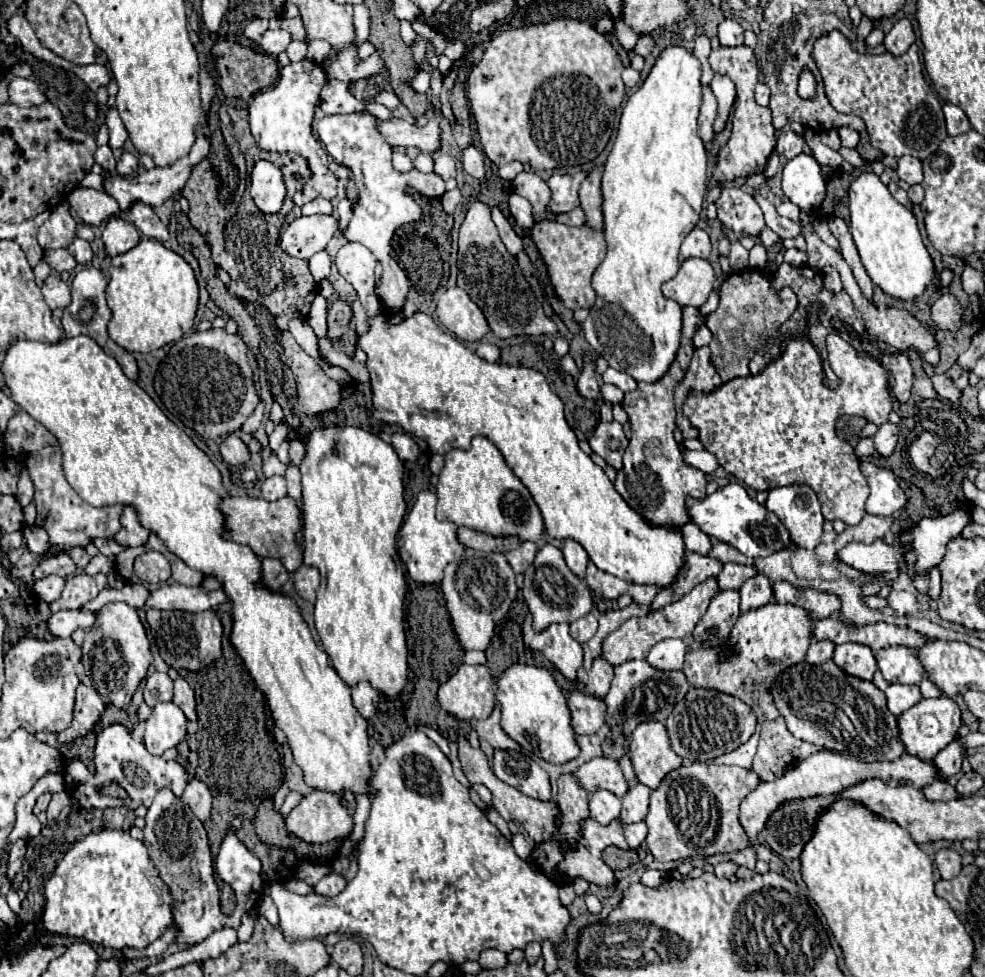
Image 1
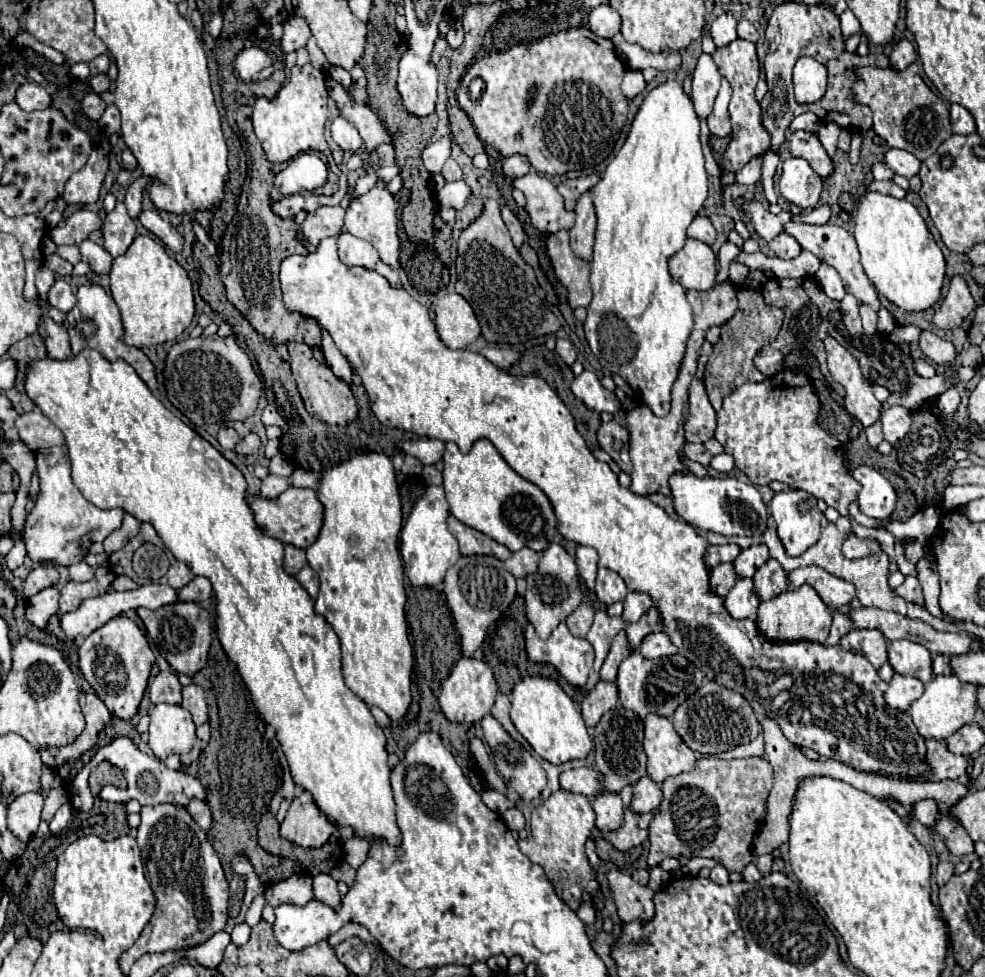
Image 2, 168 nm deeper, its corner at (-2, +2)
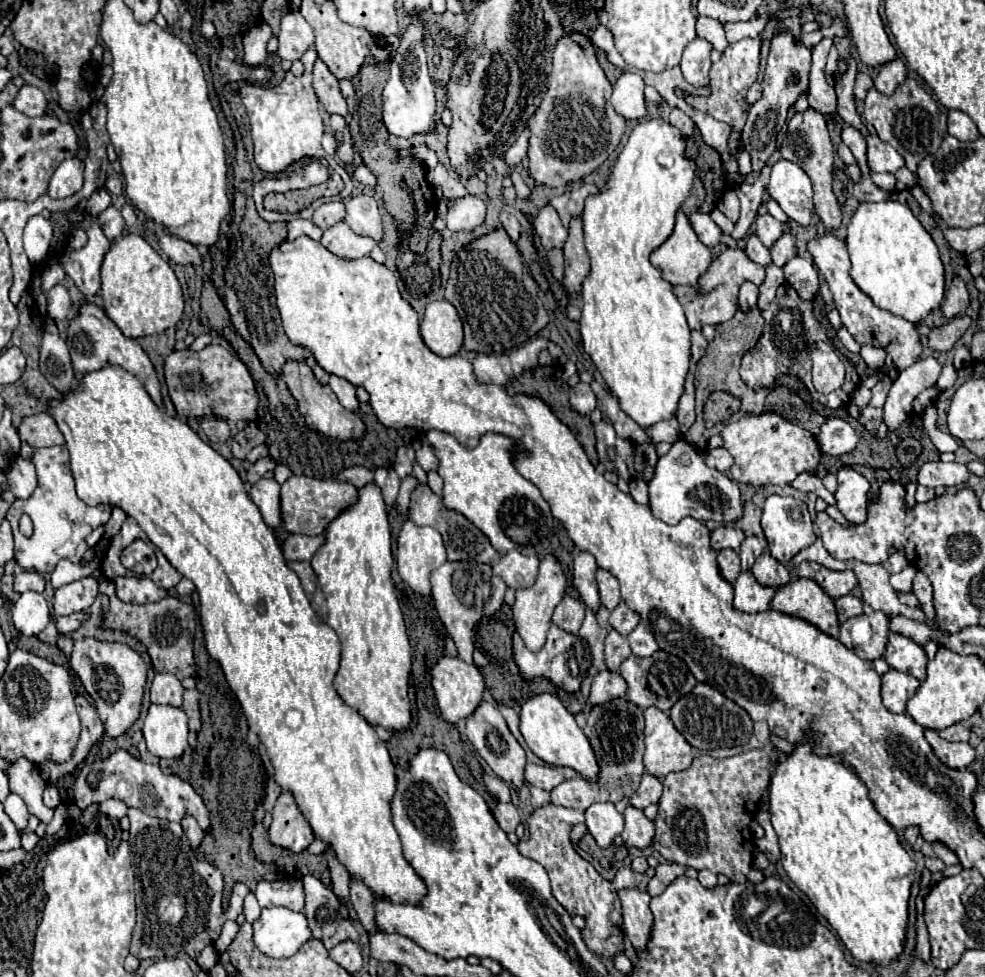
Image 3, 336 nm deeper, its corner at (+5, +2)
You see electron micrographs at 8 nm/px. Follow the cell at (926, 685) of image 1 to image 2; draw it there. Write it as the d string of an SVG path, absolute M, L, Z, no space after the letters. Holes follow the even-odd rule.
M945 654L933 656L933 674L949 674L949 672L951 672L949 656L945 656Z

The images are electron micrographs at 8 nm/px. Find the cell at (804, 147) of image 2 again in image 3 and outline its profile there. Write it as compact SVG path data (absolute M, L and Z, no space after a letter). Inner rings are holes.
M808 110L804 114L794 114L794 118L788 122L788 132L786 132L786 140L780 146L780 154L786 160L796 162L798 166L802 166L802 170L810 176L812 186L814 186L814 208L820 216L820 220L824 222L826 230L836 230L842 222L842 212L838 206L838 200L832 192L832 170L834 170L834 146L830 142L828 136L828 128L826 128L826 118L816 112L816 110Z

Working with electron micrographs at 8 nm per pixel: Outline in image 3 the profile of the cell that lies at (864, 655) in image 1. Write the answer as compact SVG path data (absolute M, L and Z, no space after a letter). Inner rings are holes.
M874 612L872 616L856 616L840 626L838 640L864 660L876 660L884 654L888 642L888 616Z

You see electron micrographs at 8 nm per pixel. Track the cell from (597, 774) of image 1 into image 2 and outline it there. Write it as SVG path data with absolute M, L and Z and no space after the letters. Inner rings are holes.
M575 768L569 772L561 772L559 784L567 792L585 794L589 798L599 794L599 774L595 774L595 768Z

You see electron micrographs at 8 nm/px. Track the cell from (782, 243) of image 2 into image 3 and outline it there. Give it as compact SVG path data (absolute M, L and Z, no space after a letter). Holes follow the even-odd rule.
M784 232L776 242L774 246L770 248L772 252L772 260L776 266L784 266L788 260L792 260L796 256L796 246L794 246L794 236Z

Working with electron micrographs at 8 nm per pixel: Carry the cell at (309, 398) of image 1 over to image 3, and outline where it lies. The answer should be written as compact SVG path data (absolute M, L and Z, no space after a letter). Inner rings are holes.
M288 360L284 364L284 368L282 368L282 374L284 374L284 380L286 380L288 388L290 388L290 394L298 402L300 414L304 416L304 420L306 420L306 424L310 428L314 428L314 430L318 430L318 432L322 432L322 434L326 434L330 438L338 438L338 440L362 438L364 436L364 424L362 424L362 420L354 412L346 410L338 402L338 398L330 390L330 386L324 386L324 384L320 384L316 380L316 376L312 374L312 368L308 364L304 364L300 360Z

